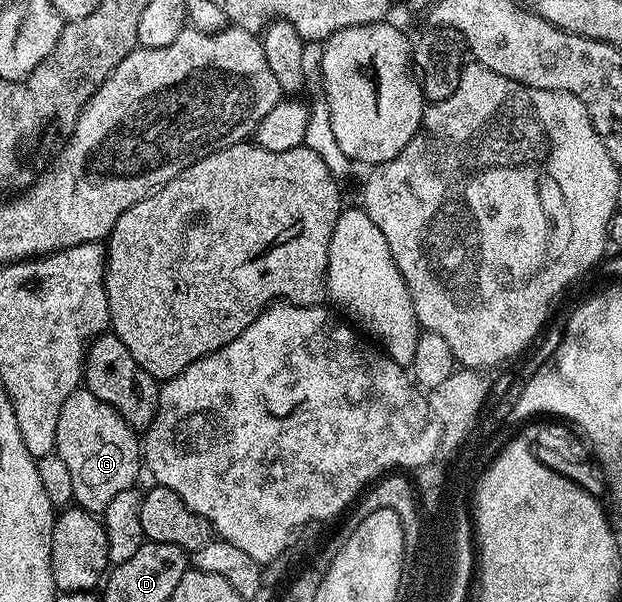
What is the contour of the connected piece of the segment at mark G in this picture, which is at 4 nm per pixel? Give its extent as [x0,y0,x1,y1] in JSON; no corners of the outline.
[54,387,142,514]

